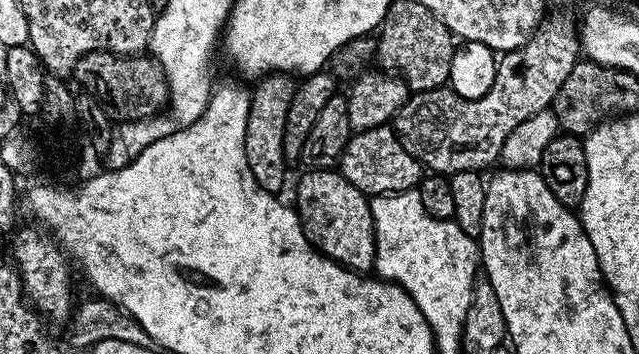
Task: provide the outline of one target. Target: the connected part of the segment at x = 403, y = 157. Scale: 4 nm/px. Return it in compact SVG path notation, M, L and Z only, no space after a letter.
M388 124L355 131L346 148L340 153L338 170L346 180L350 180L350 184L354 184L354 188L369 196L395 194L416 188L422 177L419 160L410 152L406 152L395 129Z

